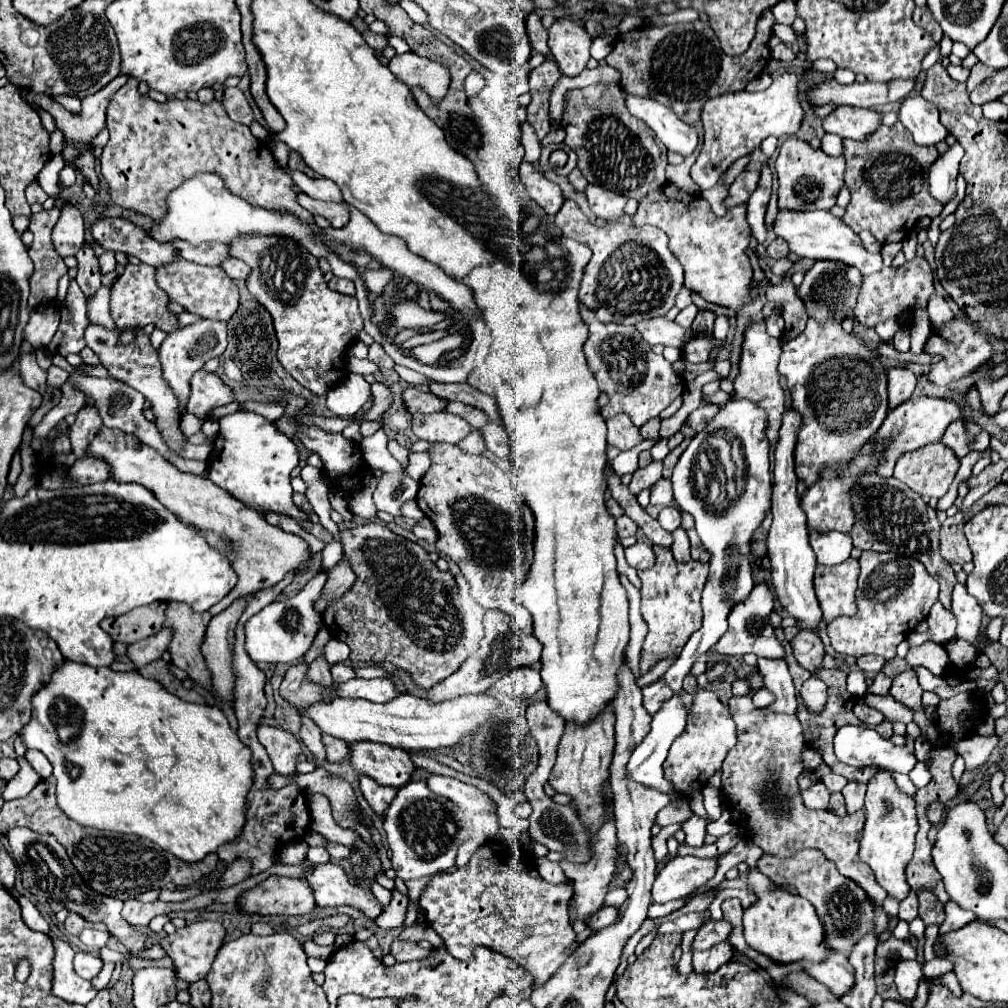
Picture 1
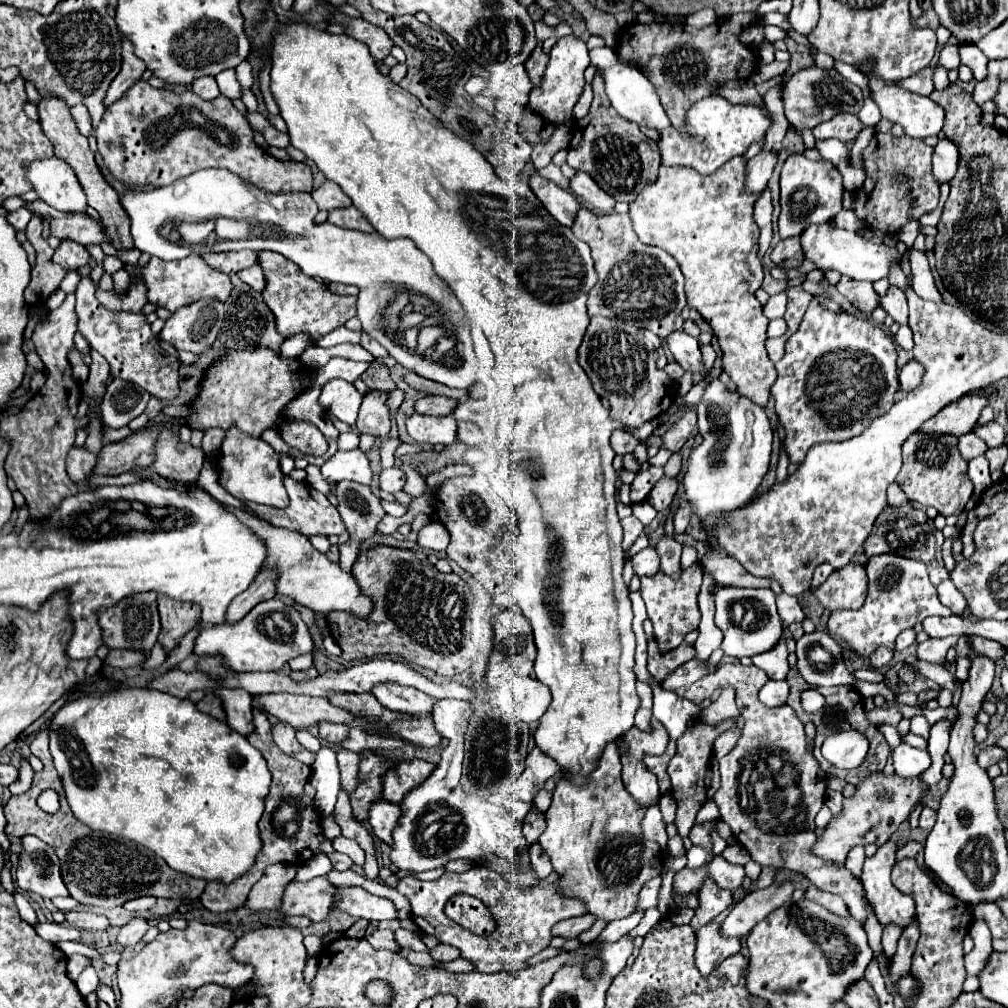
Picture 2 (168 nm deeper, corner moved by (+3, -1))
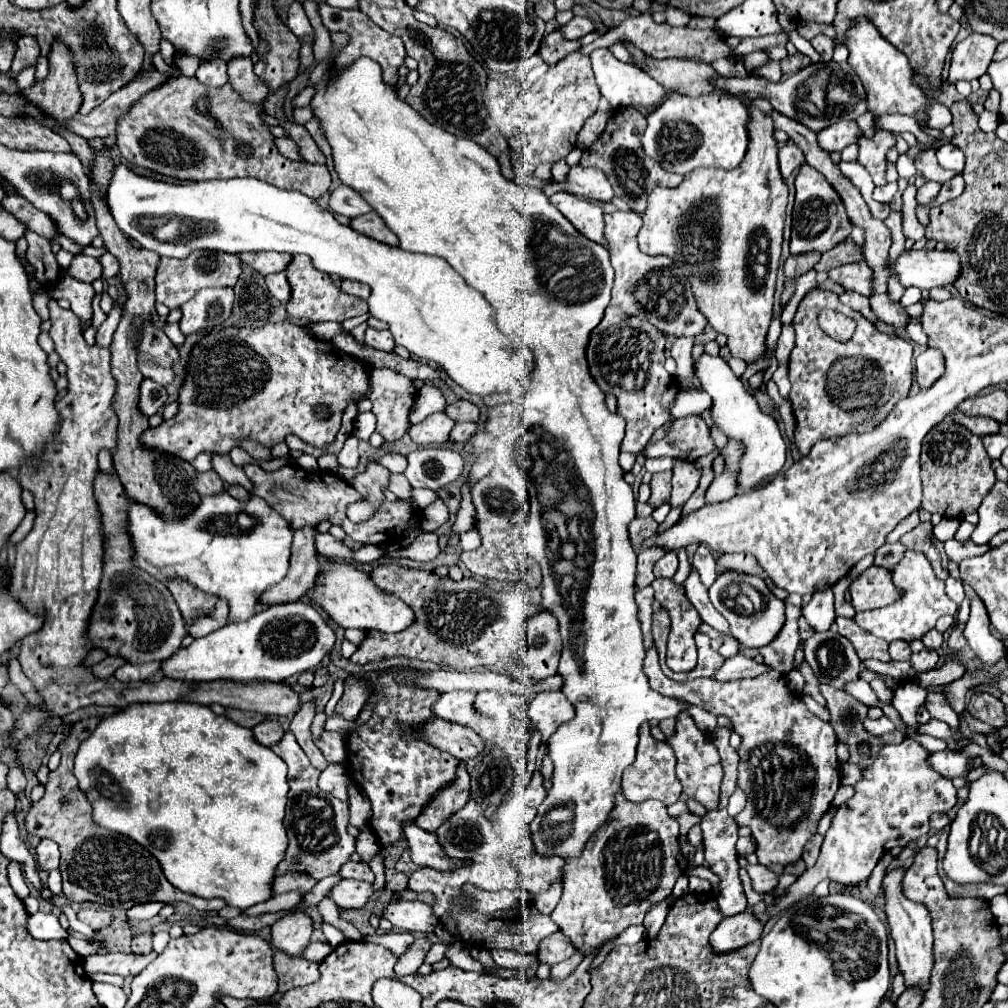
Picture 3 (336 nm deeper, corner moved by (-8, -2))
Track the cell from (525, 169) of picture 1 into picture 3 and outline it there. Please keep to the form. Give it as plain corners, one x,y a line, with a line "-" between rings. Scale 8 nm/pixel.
567,191
553,193
549,201
575,225
579,233
583,233
587,239
603,245
603,209
599,203
581,199
577,195
571,195

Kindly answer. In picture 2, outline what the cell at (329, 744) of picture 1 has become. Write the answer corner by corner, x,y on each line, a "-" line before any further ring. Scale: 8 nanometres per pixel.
320,722
320,740
324,740
330,746
338,746
342,740
346,740
350,726
348,724
332,724
332,722

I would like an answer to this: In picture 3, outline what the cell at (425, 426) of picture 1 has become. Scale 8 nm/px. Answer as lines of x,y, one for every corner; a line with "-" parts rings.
435,413
429,415
423,423
413,425
409,429
409,435
417,445
443,445
449,439
453,425
455,425
453,419
449,419
443,413

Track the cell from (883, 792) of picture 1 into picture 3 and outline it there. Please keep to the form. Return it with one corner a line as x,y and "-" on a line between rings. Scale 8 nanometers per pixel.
901,867
891,869
883,877
883,891
885,891
885,915
891,927
891,939
895,941
899,969
905,975
905,985
927,989
931,967
933,967
933,935
931,935
931,915
927,907
921,903
909,901
903,897
903,875

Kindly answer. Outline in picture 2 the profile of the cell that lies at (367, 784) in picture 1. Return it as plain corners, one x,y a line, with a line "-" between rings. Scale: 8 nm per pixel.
380,800
380,802
376,802
376,804
370,808
370,818
368,818
368,822
370,822
372,828
374,828
374,834
376,834
382,842
386,842
388,846
392,846
392,830
396,828
396,824
398,824
398,820
400,820
400,814
402,814
400,806
390,804
390,802
386,802
386,800

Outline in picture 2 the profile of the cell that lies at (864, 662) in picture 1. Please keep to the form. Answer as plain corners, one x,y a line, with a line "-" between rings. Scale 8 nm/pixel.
880,646
878,650
874,650
874,652
870,654
870,664
872,664
874,668
884,668
884,666
892,660
892,656
894,656
894,652
892,652
890,648

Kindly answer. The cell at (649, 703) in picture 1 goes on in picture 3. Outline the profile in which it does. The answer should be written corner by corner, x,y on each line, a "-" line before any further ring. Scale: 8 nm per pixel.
735,655
725,659
723,667
719,667
713,675
713,679
717,681
735,681
741,677
757,677
759,673
767,671
767,665
757,665
751,657
743,657
743,655

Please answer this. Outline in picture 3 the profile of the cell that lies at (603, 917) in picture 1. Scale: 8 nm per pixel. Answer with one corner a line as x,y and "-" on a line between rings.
561,931
545,937
541,941
541,945
539,945
539,951
537,951
539,961
541,963
551,963
551,965
555,965
555,963
571,957
573,953
575,953
575,945

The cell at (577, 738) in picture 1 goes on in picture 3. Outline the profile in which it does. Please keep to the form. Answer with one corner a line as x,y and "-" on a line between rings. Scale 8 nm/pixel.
623,791
615,795
615,807
607,823
591,835
587,847
581,851
579,857
563,859
563,895
559,905
553,909
551,919
559,925
561,933
565,933
577,949
583,953
593,951
601,941
619,935
631,925
641,925
651,905
661,903
673,891
675,879
685,873
687,861
679,853
677,845
679,837
679,823
667,815
667,807
659,801
643,801
631,803
625,799

